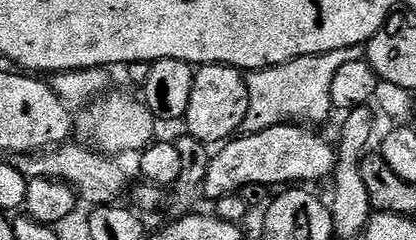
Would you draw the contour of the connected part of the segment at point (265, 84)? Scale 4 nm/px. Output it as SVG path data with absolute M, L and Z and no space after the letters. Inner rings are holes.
M352 46L339 48L335 52L303 54L300 58L278 66L248 71L245 83L249 89L249 107L247 120L243 120L240 133L254 134L282 124L313 124L309 122L327 121L329 114L334 113L331 84L335 81L339 68L343 68L343 64L351 64L351 60L362 58L362 47Z

